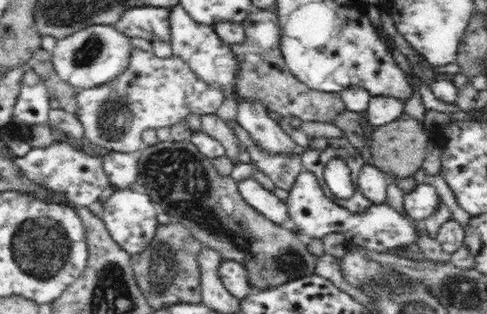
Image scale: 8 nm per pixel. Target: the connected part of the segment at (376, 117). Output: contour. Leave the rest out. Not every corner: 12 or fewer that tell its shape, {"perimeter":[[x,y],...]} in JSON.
{"perimeter":[[372,95],[370,129],[403,115],[409,98]]}

